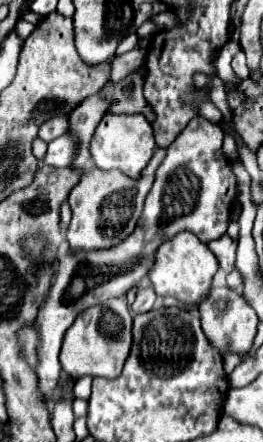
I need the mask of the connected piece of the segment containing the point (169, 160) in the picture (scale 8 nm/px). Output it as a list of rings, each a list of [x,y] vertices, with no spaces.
[[[202,116],[192,118],[192,122],[168,146],[168,154],[156,170],[156,180],[146,196],[136,230],[114,248],[98,252],[68,250],[66,254],[58,256],[56,280],[36,316],[36,332],[40,336],[36,376],[38,392],[42,394],[44,402],[48,402],[58,386],[62,370],[58,354],[64,332],[68,326],[72,326],[76,314],[104,298],[124,296],[130,288],[138,286],[140,280],[152,270],[158,246],[174,238],[178,232],[190,230],[202,242],[210,242],[226,234],[230,224],[230,206],[236,200],[236,176],[222,152],[222,142],[224,130],[218,124],[212,124]]]

